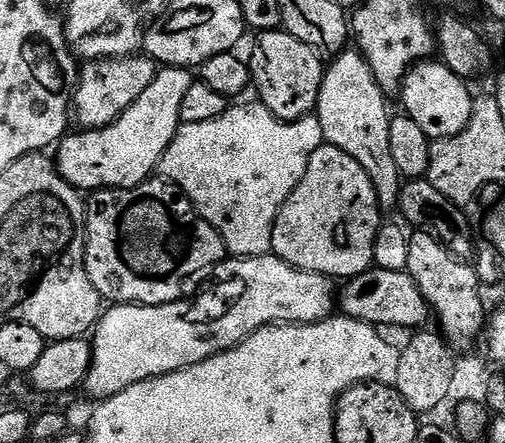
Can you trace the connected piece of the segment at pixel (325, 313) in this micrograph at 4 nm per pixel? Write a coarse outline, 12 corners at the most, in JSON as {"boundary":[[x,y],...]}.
{"boundary":[[227,258],[191,300],[115,303],[84,392],[196,366],[269,324],[315,324],[331,277]]}

